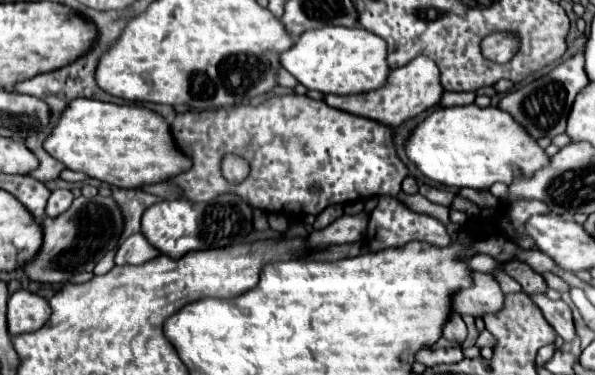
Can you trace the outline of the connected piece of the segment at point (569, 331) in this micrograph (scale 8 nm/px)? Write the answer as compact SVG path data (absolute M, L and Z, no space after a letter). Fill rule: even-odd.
M542 294L532 296L532 300L538 304L544 318L548 320L548 324L560 334L560 338L564 342L572 342L576 338L576 326L574 326L572 310L566 302L562 302L562 300L552 302L548 296L542 296Z

